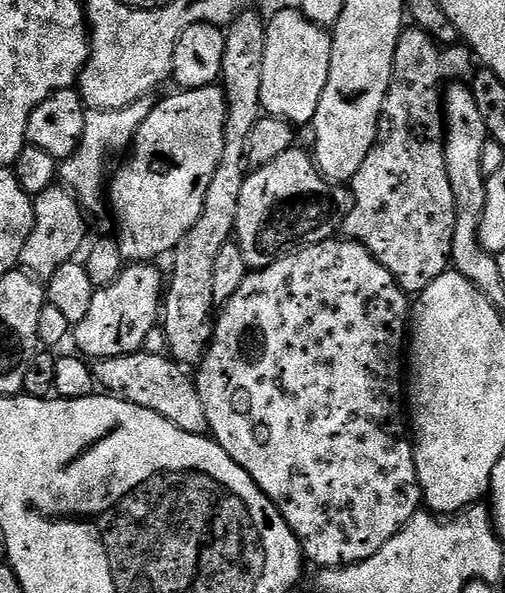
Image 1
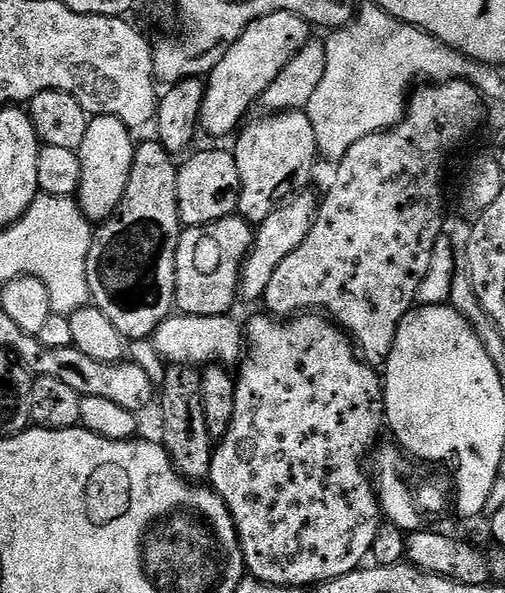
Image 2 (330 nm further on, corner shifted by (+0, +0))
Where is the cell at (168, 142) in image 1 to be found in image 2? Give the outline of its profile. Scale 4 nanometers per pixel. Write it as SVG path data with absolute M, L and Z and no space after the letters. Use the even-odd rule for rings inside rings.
M289 12L266 14L266 18L258 18L258 22L250 22L250 26L246 26L246 30L238 38L238 42L234 42L234 46L230 46L230 50L226 50L222 62L218 62L218 66L214 66L214 70L209 72L206 77L199 131L203 135L205 132L208 136L230 135L229 137L231 137L245 123L244 115L251 110L252 104L254 108L261 94L266 90L266 86L270 86L270 82L274 82L274 78L278 78L278 74L282 74L286 62L290 62L290 58L294 58L297 50L308 44L310 39L308 32L310 32L310 26L306 21L298 14Z

